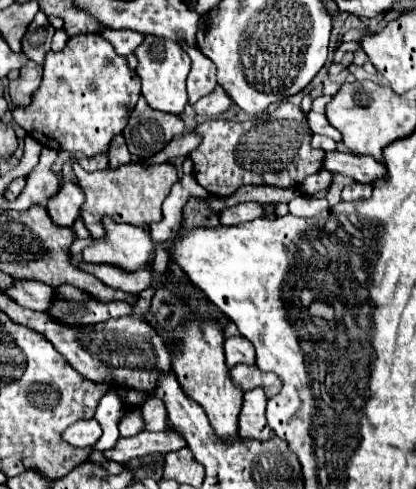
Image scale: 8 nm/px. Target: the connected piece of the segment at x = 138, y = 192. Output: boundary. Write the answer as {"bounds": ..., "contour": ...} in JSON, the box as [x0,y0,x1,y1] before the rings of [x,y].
{"bounds":[72,161,178,237],"contour":[[[130,161],[120,169],[106,169],[88,173],[80,165],[72,165],[78,185],[82,187],[86,201],[80,207],[80,217],[90,231],[90,237],[104,237],[102,217],[112,217],[118,223],[130,223],[136,227],[146,227],[162,219],[162,203],[168,197],[172,185],[178,181],[176,167],[170,163],[142,167],[138,161]]]}

